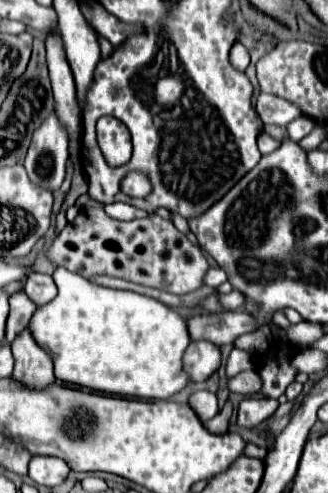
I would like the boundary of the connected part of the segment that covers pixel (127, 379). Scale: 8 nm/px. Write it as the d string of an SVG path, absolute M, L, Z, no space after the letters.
M57 267L55 273L53 273L53 279L55 279L55 285L59 289L57 297L53 301L49 301L47 305L39 307L33 313L33 319L31 319L29 325L31 325L31 333L35 333L35 341L39 341L39 345L49 349L49 353L53 357L53 363L55 363L55 377L59 381L75 383L75 385L81 385L81 387L89 387L89 389L95 389L95 391L105 391L105 393L113 393L113 395L121 395L121 397L127 395L127 397L143 397L143 399L169 399L171 395L175 395L175 393L179 393L181 389L187 387L189 375L183 369L183 353L189 347L191 337L189 337L187 321L177 311L173 311L171 307L163 305L157 299L139 295L135 291L119 291L119 289L109 289L109 287L101 287L101 285L89 283L85 277L81 277L79 273L71 273L65 267Z

